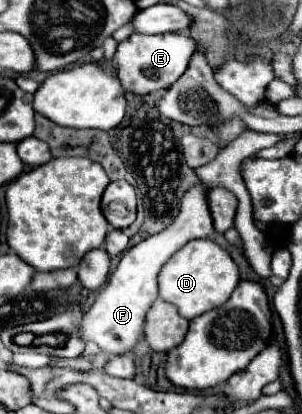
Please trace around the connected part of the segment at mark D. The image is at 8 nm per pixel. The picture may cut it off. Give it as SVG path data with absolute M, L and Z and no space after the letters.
M209 238L187 242L159 272L159 296L165 302L175 304L179 308L179 314L183 314L183 318L187 320L201 316L211 308L223 306L237 284L239 268L233 262L231 254Z

